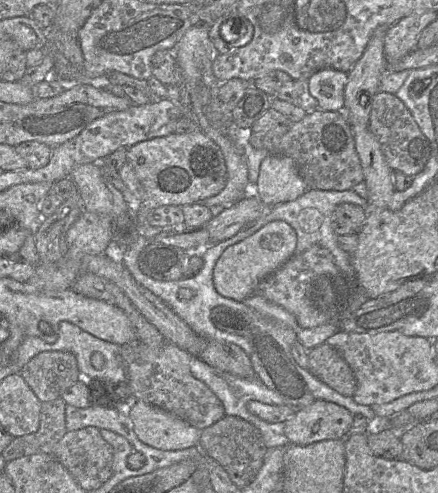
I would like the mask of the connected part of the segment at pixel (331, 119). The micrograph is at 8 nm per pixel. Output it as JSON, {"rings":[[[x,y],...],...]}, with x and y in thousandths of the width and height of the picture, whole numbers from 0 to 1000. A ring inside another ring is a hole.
{"rings":[[[721,221],[703,227],[683,247],[669,249],[651,272],[568,266],[559,272],[559,282],[584,302],[605,302],[614,312],[669,323],[687,359],[708,383],[806,385],[808,377],[831,367],[806,264],[785,225]]]}

